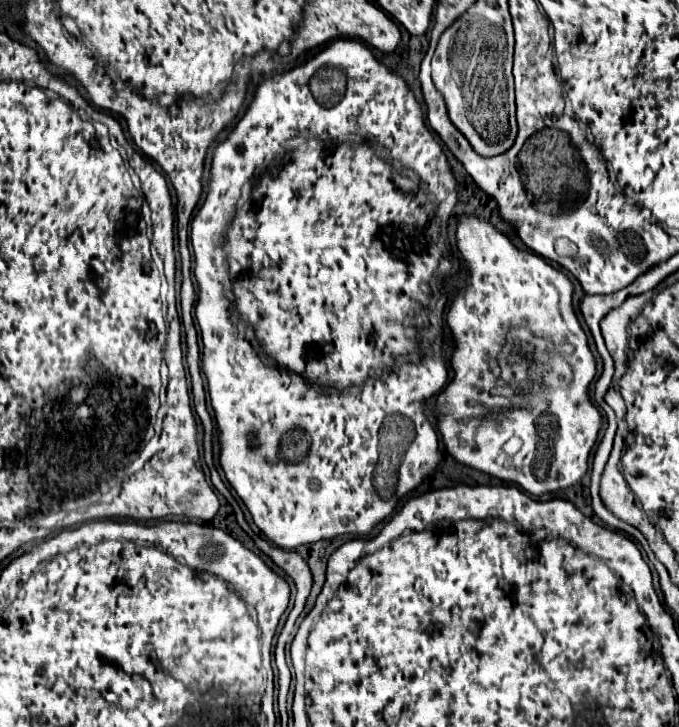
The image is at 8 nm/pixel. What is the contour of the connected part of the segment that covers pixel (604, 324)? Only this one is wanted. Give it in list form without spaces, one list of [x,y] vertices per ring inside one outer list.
[[[652,290],[638,296],[628,296],[620,308],[610,310],[600,320],[602,338],[606,340],[606,348],[614,360],[614,380],[624,374],[624,328],[628,328],[628,320],[632,320],[632,312],[636,312],[636,308],[640,308],[648,296],[652,296]]]

